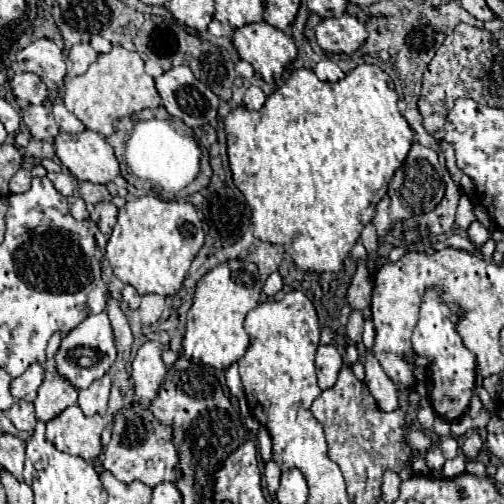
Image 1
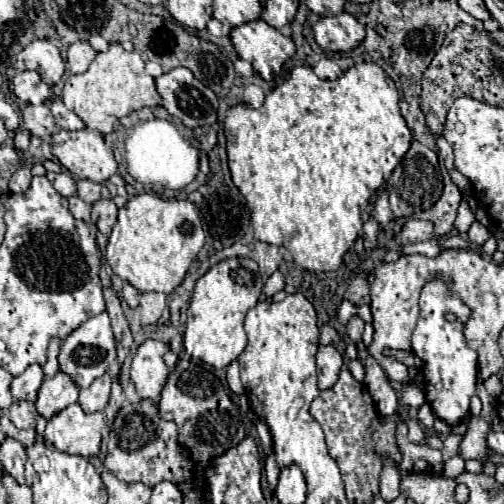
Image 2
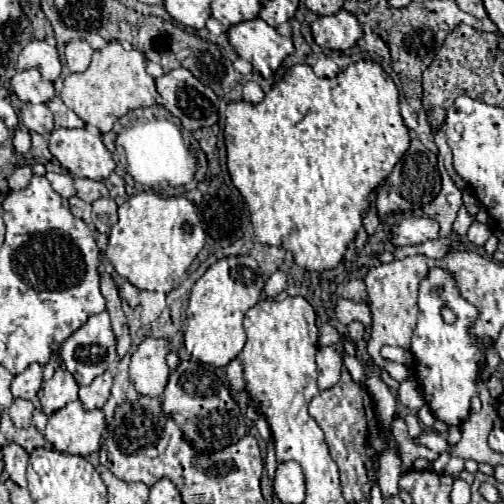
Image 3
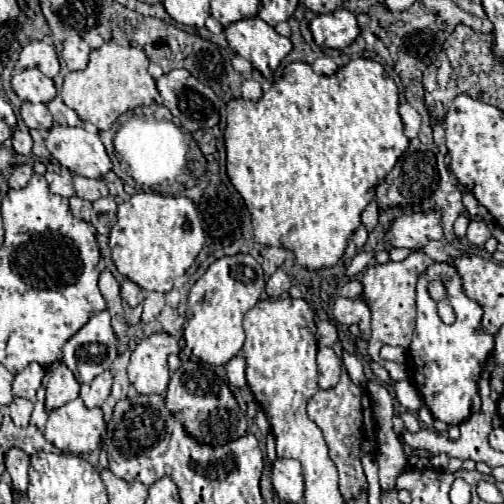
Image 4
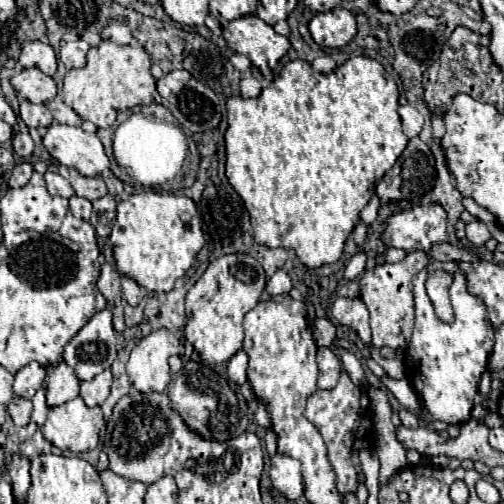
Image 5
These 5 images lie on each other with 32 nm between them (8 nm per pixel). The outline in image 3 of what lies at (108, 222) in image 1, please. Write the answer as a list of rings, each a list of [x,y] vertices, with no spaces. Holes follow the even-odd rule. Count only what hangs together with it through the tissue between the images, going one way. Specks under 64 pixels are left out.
[[[100,198],[100,200],[92,202],[92,212],[94,212],[94,216],[96,216],[94,226],[96,226],[98,232],[110,234],[112,226],[114,226],[116,220],[118,220],[116,210],[118,210],[118,206],[116,206],[116,202],[114,202],[112,198]]]

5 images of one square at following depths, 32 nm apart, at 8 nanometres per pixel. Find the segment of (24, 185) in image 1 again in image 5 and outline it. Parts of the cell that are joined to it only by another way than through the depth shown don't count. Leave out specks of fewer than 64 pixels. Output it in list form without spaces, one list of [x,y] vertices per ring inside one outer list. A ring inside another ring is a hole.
[[[22,162],[22,164],[16,164],[14,166],[14,172],[12,172],[12,176],[10,176],[10,188],[22,188],[24,184],[28,184],[28,180],[30,180],[30,176],[32,176],[32,164],[28,164],[28,162]]]

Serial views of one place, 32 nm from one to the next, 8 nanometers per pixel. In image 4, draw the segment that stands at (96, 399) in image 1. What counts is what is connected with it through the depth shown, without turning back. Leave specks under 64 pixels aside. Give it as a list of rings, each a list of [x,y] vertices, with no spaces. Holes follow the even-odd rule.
[[[106,370],[100,376],[96,376],[90,384],[82,384],[80,388],[80,398],[86,408],[100,408],[104,400],[110,396],[110,386],[112,386],[112,374]]]

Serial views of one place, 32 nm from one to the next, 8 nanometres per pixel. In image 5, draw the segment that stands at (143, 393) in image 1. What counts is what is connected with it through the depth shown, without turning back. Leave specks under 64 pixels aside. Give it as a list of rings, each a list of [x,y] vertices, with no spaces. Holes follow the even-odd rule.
[[[154,330],[150,336],[142,338],[128,360],[128,378],[138,392],[166,392],[170,384],[168,358],[172,354],[182,354],[178,334],[170,330]]]

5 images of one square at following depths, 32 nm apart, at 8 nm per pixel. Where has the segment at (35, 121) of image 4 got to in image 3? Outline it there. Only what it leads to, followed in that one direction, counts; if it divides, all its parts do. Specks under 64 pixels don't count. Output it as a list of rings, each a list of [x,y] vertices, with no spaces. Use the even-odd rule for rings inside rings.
[[[24,104],[20,112],[22,112],[22,122],[30,132],[46,136],[54,130],[54,118],[46,104]]]

